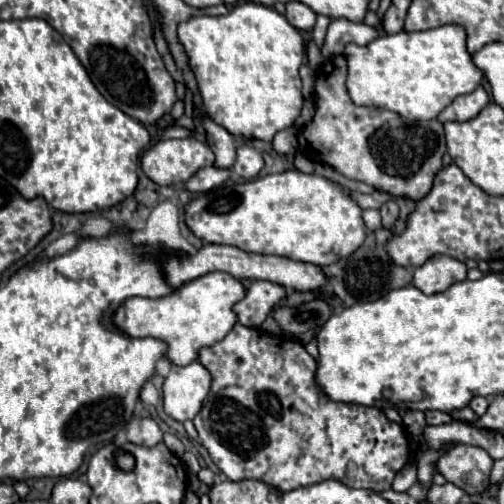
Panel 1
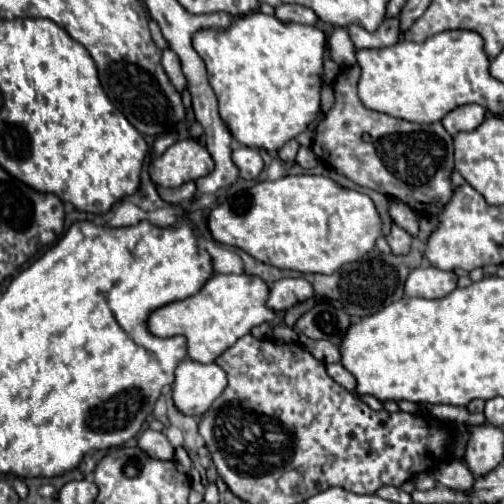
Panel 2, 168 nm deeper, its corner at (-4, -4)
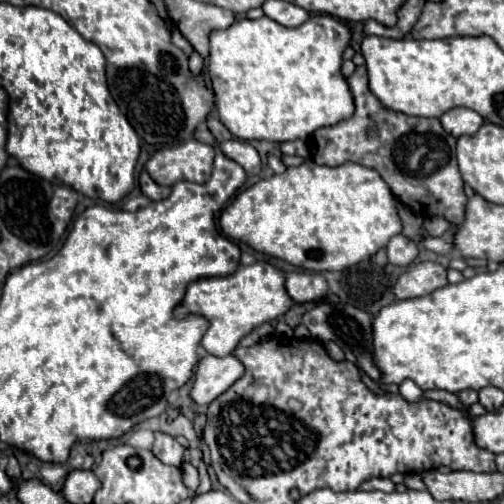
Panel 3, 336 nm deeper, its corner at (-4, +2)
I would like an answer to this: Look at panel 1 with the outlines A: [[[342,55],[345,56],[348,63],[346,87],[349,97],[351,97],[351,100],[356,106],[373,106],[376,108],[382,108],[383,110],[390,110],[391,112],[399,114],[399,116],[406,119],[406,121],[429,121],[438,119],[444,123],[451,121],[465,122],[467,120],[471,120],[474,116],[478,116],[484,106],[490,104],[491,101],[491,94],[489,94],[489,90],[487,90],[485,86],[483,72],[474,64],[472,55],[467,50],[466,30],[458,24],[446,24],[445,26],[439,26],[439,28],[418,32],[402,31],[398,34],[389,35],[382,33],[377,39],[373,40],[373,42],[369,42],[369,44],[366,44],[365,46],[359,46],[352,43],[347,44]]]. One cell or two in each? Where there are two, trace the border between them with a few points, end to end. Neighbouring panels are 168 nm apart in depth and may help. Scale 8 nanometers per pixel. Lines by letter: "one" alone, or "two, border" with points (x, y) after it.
A: two, border (484, 85), (479, 85), (472, 92), (456, 97), (437, 118)

